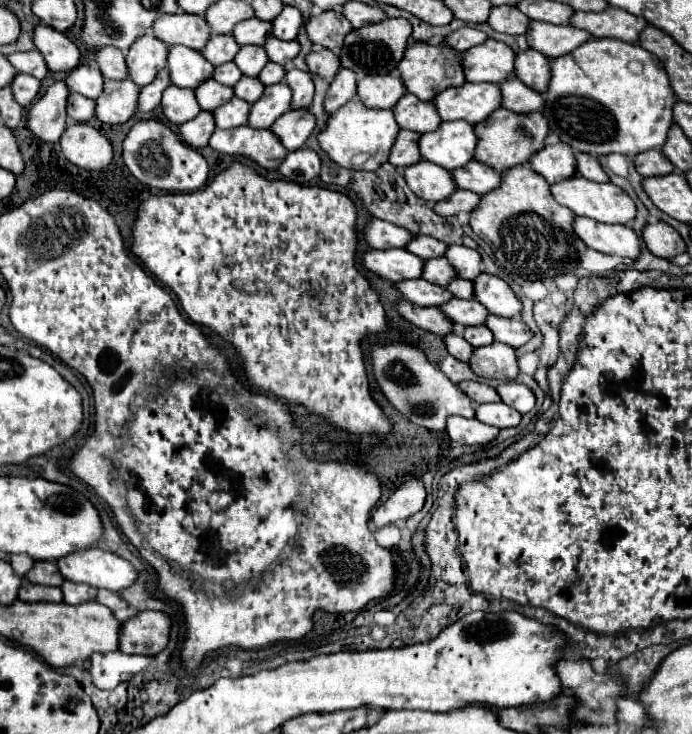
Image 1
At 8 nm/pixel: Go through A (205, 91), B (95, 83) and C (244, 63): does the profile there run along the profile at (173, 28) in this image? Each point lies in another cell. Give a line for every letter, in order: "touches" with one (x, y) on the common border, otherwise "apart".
A: apart
B: apart
C: apart

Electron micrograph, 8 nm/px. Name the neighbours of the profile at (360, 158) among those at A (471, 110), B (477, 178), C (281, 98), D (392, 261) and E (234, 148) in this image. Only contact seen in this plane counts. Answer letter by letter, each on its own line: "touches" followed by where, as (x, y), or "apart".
A: apart
B: apart
C: apart
D: apart
E: apart

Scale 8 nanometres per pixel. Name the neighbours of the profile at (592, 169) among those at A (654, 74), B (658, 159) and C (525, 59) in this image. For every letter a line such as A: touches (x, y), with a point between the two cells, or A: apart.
A: touches (588, 153)
B: apart
C: apart

